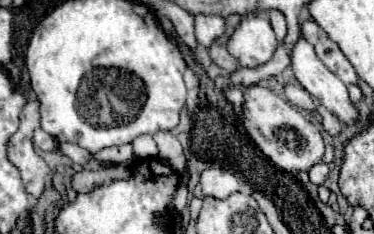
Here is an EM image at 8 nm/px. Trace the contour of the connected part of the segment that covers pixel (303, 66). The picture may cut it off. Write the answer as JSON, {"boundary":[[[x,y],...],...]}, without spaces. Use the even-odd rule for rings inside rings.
{"boundary":[[[298,37],[298,41],[294,43],[290,63],[300,85],[312,97],[316,97],[328,111],[332,111],[344,123],[352,123],[356,119],[358,111],[348,99],[346,85],[324,67],[314,47],[304,37]]]}

